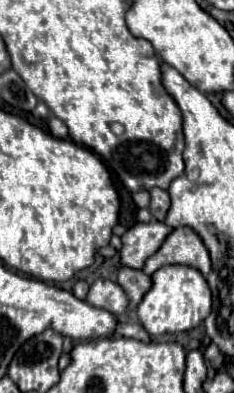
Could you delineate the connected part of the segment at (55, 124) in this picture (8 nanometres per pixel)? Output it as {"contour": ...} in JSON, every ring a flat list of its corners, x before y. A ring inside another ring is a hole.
{"contour":[[49,116,49,132,55,136,55,138,67,138,67,126,59,120,59,118,55,118,55,116]]}

